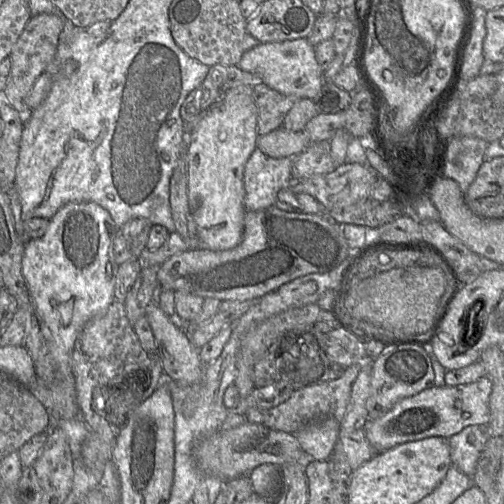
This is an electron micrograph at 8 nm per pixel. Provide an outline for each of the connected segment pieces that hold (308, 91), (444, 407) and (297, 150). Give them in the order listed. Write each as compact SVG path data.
M307 38L259 43L243 53L238 66L242 70L258 76L268 87L299 99L308 98L317 101L324 83L324 71L316 60L314 46L309 43Z
M487 376L469 384L432 386L414 396L399 400L380 418L367 420L363 429L376 453L432 436L448 439L468 426L488 424L491 392L492 382Z
M283 128L259 136L257 139L257 147L272 158L297 156L312 144L305 131L293 132Z

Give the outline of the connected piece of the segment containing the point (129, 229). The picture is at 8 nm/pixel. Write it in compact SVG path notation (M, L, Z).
M142 217L133 218L117 228L113 238L113 257L120 265L131 259L138 259L146 249L153 223Z

